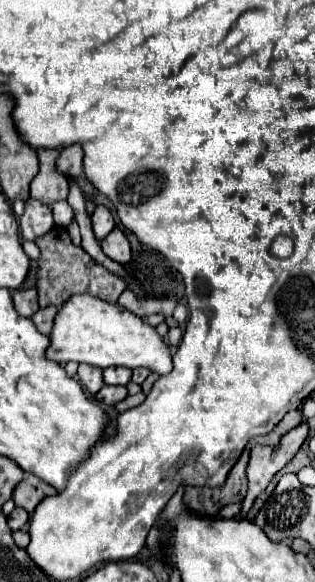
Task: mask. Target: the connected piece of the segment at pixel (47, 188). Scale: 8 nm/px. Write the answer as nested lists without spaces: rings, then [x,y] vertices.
[[[39,149],[39,163],[41,169],[35,175],[31,183],[31,199],[37,199],[45,205],[53,205],[61,199],[67,199],[69,195],[69,181],[65,175],[55,171],[55,159],[59,151],[49,151],[49,149]]]

